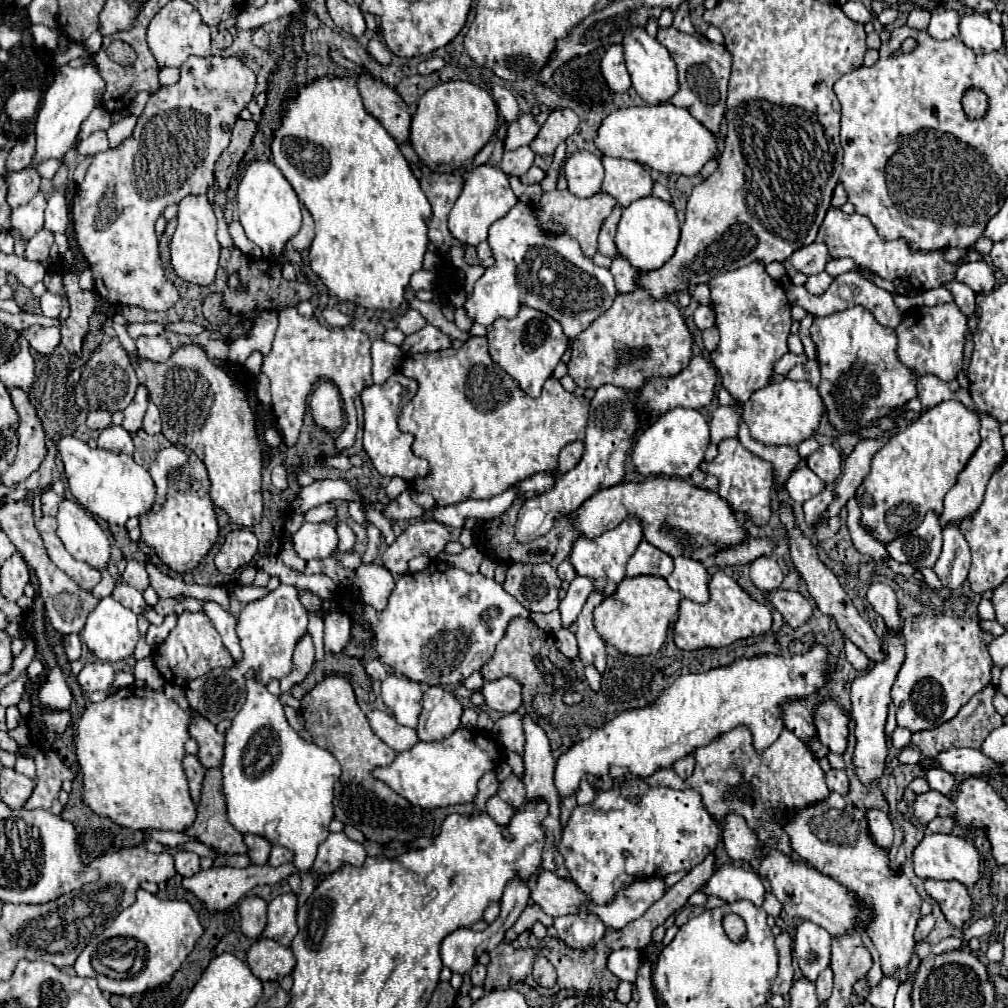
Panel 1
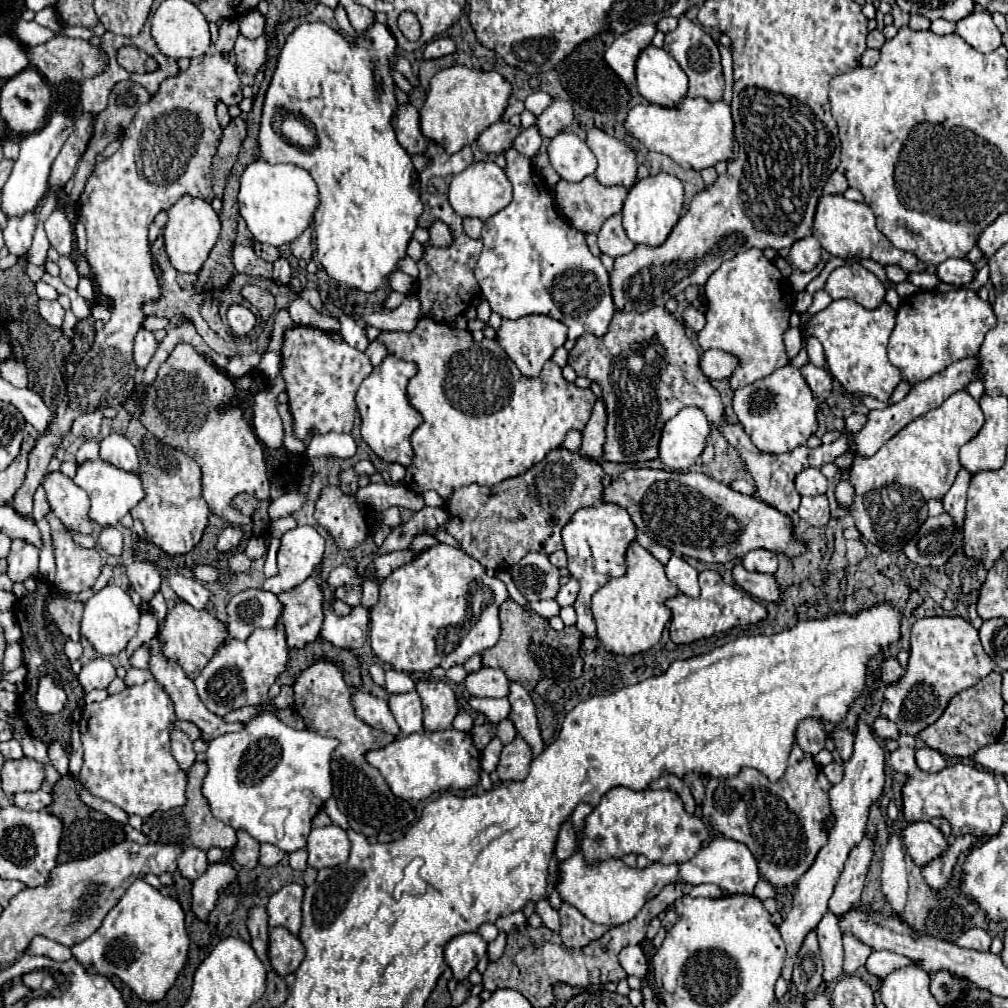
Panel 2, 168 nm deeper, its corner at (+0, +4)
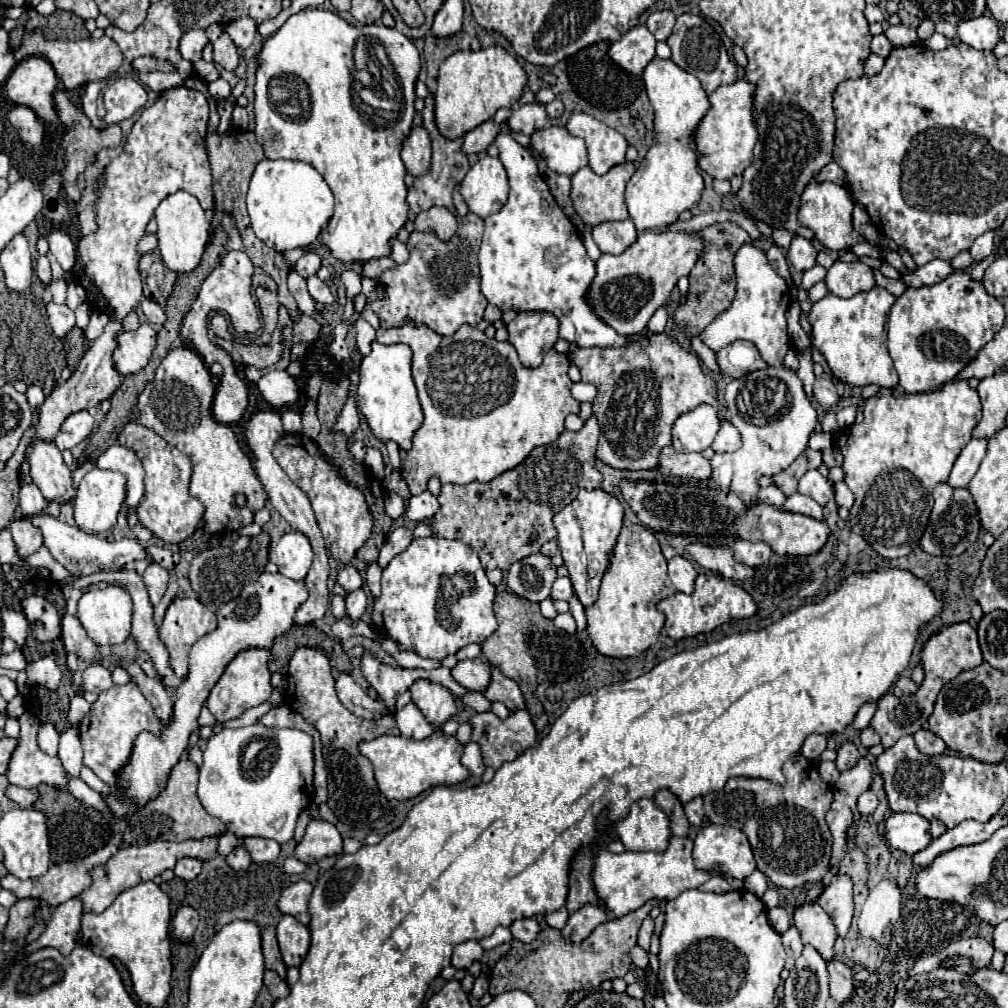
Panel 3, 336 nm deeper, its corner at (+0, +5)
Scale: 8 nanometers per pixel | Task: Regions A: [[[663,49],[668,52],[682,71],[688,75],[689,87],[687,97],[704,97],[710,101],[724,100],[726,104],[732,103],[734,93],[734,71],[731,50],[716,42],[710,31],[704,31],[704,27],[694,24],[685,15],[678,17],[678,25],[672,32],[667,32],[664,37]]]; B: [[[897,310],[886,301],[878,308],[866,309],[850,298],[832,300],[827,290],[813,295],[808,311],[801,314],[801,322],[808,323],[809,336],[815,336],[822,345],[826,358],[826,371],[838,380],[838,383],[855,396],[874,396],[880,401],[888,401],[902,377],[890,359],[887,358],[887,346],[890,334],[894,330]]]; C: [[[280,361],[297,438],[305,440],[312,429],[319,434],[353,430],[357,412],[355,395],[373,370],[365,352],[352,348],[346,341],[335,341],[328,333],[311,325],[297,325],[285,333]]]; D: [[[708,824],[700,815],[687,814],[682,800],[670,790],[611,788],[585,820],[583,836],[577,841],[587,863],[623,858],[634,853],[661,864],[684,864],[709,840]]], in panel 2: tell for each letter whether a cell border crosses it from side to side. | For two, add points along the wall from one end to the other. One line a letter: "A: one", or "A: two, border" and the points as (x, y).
A: two, border (717, 42), (721, 74), (724, 82), (721, 93), (722, 98)
B: two, border (831, 299), (819, 310), (809, 321)
C: one
D: one

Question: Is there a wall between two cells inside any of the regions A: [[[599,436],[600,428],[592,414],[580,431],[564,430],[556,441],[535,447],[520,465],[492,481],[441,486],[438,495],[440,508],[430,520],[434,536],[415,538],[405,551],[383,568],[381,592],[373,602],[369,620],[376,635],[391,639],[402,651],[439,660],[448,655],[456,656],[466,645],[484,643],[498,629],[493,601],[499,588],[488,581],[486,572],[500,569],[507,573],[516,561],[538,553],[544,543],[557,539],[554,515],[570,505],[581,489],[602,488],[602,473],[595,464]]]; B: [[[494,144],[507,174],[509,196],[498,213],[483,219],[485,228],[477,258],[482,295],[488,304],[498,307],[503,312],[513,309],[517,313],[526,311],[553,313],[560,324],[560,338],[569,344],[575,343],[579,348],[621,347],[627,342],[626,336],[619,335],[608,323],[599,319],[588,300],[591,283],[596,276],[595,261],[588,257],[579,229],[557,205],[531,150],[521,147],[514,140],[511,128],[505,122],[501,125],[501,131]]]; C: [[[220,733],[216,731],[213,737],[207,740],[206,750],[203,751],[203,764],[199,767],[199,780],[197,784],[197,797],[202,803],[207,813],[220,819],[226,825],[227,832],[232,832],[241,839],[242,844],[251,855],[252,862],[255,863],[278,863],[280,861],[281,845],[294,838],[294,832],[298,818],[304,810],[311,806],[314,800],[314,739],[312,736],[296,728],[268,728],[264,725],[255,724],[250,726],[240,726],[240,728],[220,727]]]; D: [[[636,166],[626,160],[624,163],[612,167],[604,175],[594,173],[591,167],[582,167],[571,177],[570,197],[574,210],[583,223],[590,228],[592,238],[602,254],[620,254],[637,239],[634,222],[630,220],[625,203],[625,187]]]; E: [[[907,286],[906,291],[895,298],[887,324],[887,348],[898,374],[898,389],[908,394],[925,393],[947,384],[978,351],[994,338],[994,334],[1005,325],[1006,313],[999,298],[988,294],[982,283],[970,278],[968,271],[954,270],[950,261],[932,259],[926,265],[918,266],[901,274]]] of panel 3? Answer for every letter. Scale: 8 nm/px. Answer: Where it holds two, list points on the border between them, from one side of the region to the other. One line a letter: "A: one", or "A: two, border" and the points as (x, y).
A: two, border (434, 536), (457, 539), (464, 542), (475, 552), (481, 566), (486, 571)
B: one
C: two, border (241, 839), (248, 836), (262, 836), (271, 838), (279, 844)
D: two, border (628, 218), (606, 220), (590, 228)
E: two, border (955, 270), (934, 284), (907, 287)

